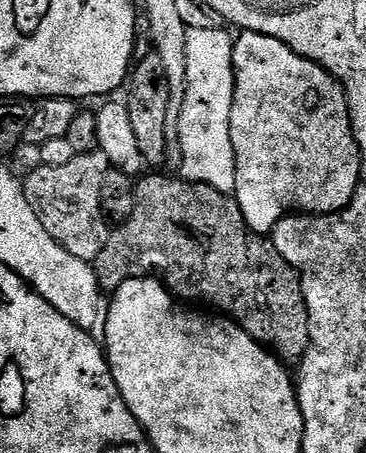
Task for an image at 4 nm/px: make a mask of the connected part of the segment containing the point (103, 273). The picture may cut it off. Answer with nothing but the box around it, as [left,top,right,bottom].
[93,172,311,363]

